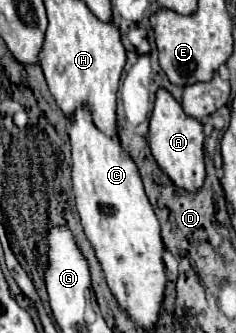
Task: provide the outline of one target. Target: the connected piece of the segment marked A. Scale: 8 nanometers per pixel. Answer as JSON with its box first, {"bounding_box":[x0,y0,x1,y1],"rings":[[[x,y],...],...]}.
{"bounding_box":[149,90,205,192],"rings":[[[157,90],[157,100],[153,114],[149,118],[149,146],[153,152],[153,158],[159,162],[159,168],[175,182],[175,186],[195,192],[205,180],[205,152],[203,152],[203,126],[199,120],[187,116],[181,108],[181,104],[165,90]]]}

